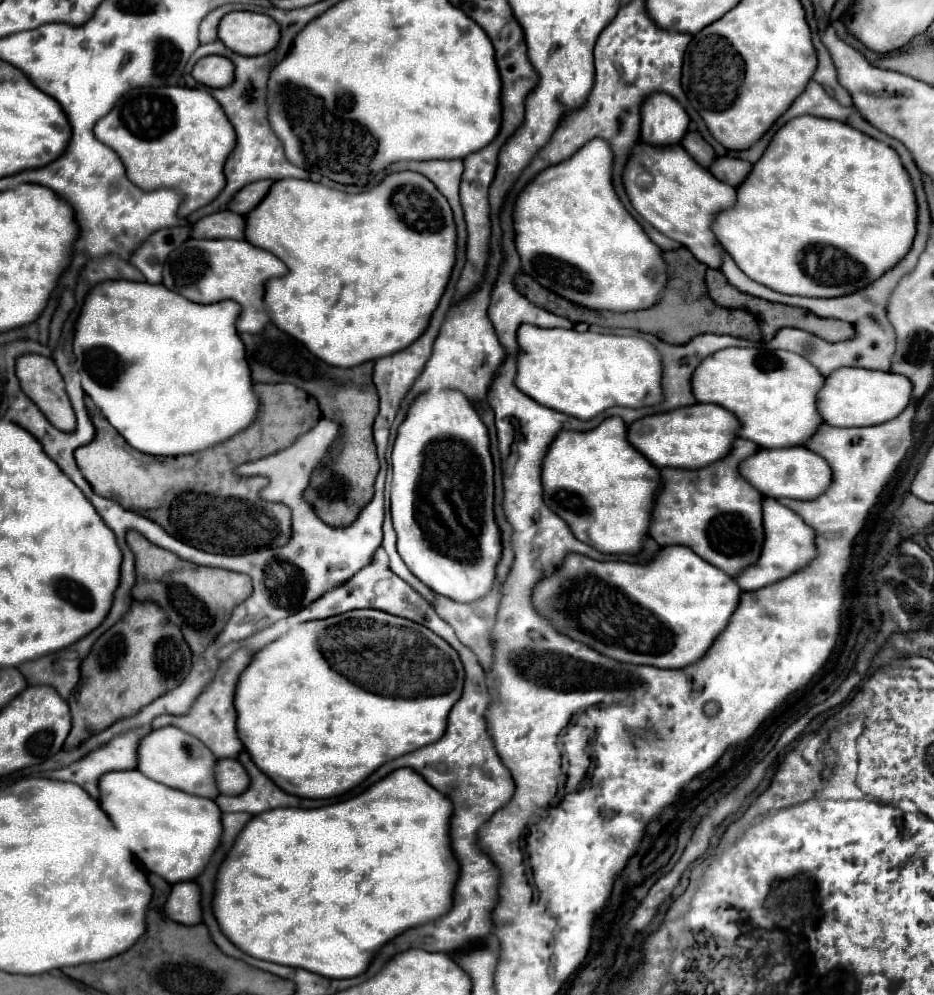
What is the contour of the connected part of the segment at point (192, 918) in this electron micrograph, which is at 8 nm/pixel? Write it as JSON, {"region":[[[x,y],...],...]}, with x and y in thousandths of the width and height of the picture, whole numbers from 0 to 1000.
{"region":[[[192,886],[183,892],[183,898],[177,909],[177,917],[183,925],[198,929],[198,931],[211,931],[217,927],[215,917],[215,894],[209,886]]]}

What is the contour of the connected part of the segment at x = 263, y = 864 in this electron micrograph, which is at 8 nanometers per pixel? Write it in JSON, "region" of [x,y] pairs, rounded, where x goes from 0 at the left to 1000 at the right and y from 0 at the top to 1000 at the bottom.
{"region":[[[427,772],[419,776],[414,782],[395,790],[384,800],[378,800],[374,804],[337,814],[324,814],[324,812],[288,814],[288,818],[277,818],[275,822],[269,822],[269,826],[256,836],[252,850],[247,852],[245,860],[241,862],[232,878],[228,919],[237,931],[237,937],[245,939],[245,943],[249,943],[249,949],[258,953],[262,959],[273,961],[277,965],[288,965],[314,973],[327,973],[348,983],[378,983],[389,979],[397,963],[416,945],[425,943],[438,933],[459,929],[476,921],[485,913],[485,892],[491,882],[491,866],[489,862],[485,862],[487,858],[481,852],[483,820],[485,820],[485,806],[481,806],[476,798],[464,794],[464,790],[459,790],[459,786],[455,786],[455,782],[451,782],[451,778],[446,778],[442,772]]]}

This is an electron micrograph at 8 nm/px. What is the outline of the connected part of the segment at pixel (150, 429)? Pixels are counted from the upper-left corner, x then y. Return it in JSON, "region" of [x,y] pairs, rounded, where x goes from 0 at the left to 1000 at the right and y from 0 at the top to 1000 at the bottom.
{"region":[[[112,283],[112,287],[104,287],[93,295],[80,326],[78,354],[89,392],[149,454],[192,458],[228,450],[264,432],[273,424],[279,406],[262,362],[262,348],[254,336],[256,316],[258,308],[254,304],[241,302],[215,308],[179,291],[175,285]]]}

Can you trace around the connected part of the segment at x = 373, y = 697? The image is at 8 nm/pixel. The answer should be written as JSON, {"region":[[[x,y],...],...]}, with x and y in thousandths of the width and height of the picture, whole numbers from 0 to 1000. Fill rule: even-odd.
{"region":[[[376,613],[374,617],[363,617],[363,621],[365,621],[363,625],[359,625],[359,621],[361,619],[357,619],[352,623],[335,623],[335,625],[316,629],[307,637],[303,637],[301,641],[290,645],[288,649],[279,651],[275,655],[275,661],[271,661],[271,669],[267,669],[267,673],[262,673],[262,677],[258,677],[258,689],[254,689],[254,736],[258,738],[258,744],[262,746],[264,756],[275,766],[275,770],[279,774],[284,774],[284,778],[288,778],[288,782],[292,782],[292,786],[297,786],[297,790],[301,790],[301,794],[322,800],[322,802],[367,800],[374,794],[378,794],[380,790],[384,790],[389,784],[393,784],[410,768],[472,744],[472,740],[479,734],[481,714],[496,697],[498,673],[496,673],[491,657],[472,639],[468,639],[459,631],[455,631],[446,625],[440,625],[436,621],[427,621],[427,619],[408,615],[408,613]]]}

